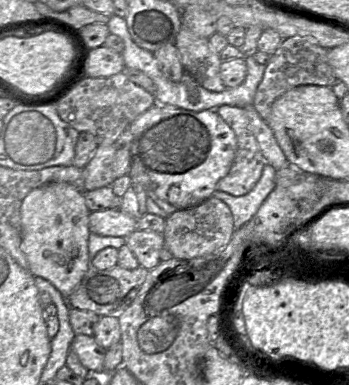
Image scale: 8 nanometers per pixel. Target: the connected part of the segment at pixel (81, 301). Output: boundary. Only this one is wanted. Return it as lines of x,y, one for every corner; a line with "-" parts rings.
118,264
105,270
98,270
90,266
77,288
67,299
68,304
73,308
91,311
98,316
118,315
135,298
141,285
145,282
148,271
140,266
128,270

